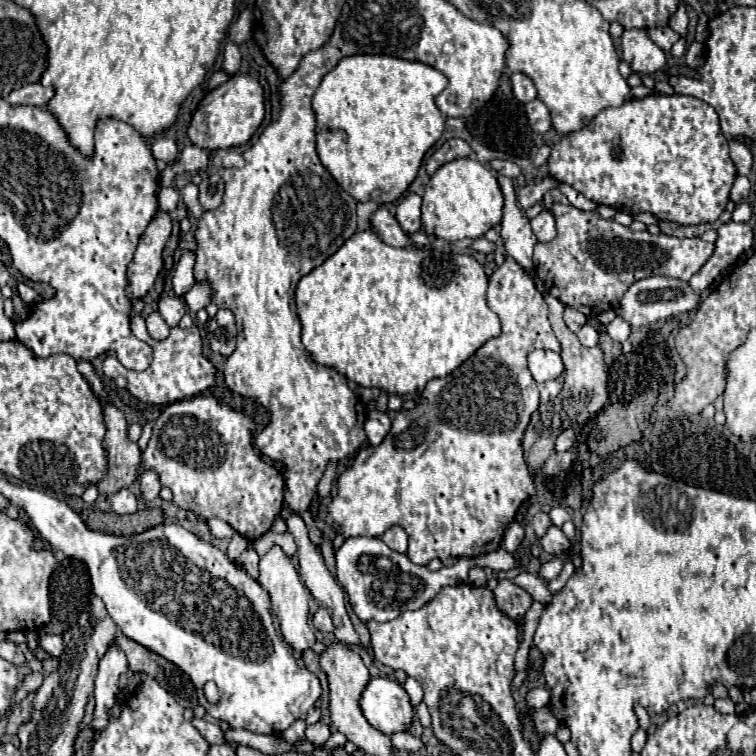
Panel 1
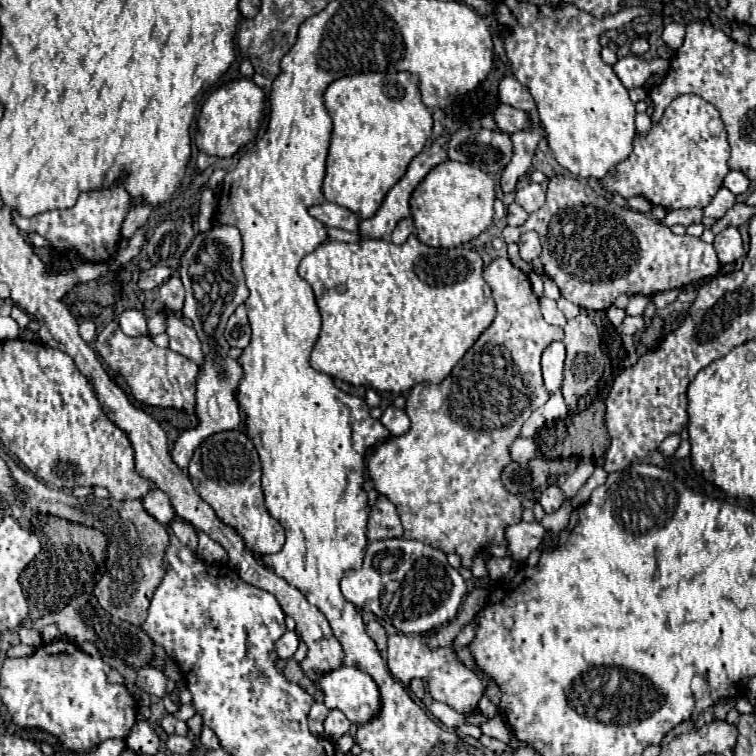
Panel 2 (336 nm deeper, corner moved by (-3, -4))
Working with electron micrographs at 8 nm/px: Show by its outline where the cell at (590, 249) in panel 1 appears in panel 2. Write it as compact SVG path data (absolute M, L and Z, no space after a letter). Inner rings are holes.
M555 175L547 185L547 201L541 209L533 211L521 227L505 227L503 239L509 245L517 243L526 230L535 231L541 239L541 263L549 279L555 281L561 295L583 309L609 309L619 295L645 295L651 297L661 291L679 289L693 281L713 277L719 271L719 259L713 245L703 243L699 237L675 235L667 225L651 219L639 211L621 207L603 195L597 195L589 185L569 175Z

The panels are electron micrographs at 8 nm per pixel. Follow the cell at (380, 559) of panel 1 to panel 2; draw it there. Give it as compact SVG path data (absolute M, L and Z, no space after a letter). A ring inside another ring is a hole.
M381 539L367 545L361 569L349 571L343 577L341 591L347 601L371 611L385 623L391 623L401 633L427 633L441 625L447 625L457 615L467 585L459 571L447 563L447 555L443 551L415 539Z

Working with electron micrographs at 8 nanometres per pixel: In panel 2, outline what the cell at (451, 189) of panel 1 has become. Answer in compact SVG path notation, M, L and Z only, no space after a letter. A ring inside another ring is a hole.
M443 161L435 165L411 195L411 215L415 233L421 243L429 247L457 247L479 237L493 223L495 185L489 175L459 161Z

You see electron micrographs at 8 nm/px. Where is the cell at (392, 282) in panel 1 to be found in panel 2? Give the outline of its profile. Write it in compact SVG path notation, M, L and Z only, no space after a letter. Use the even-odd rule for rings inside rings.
M411 235L403 245L395 245L391 241L379 239L379 241L359 241L359 243L341 243L341 241L327 241L323 245L319 245L313 253L305 255L301 265L299 265L299 275L309 281L309 285L313 287L315 299L317 299L317 307L321 311L323 317L323 327L319 333L319 339L313 347L311 353L311 365L313 369L341 379L345 383L351 383L355 387L363 385L367 389L373 391L407 391L417 383L441 383L451 369L455 367L455 363L467 353L467 349L475 343L475 339L491 325L491 319L495 319L495 301L491 297L491 289L487 287L487 283L483 281L483 261L479 257L479 253L471 247L455 247L455 249L435 249L429 247L425 243L421 243L415 235Z

